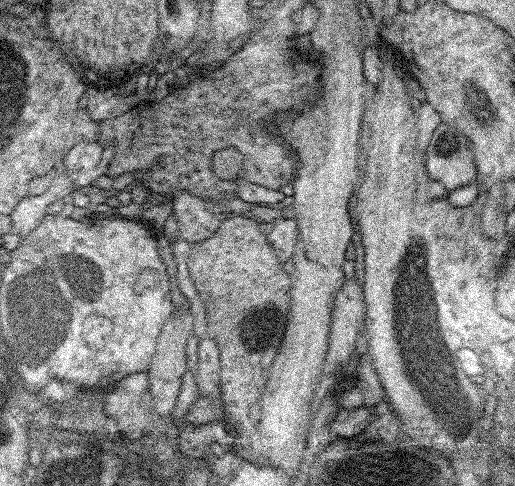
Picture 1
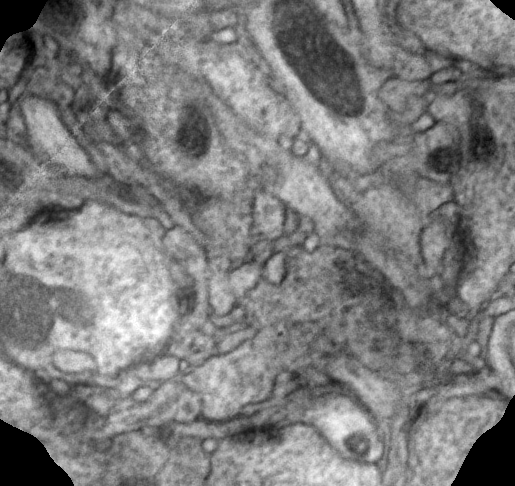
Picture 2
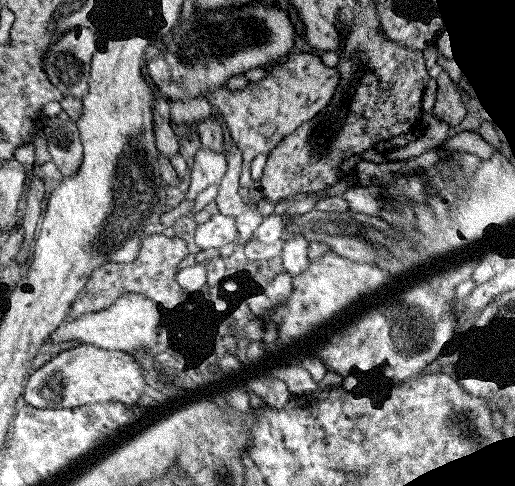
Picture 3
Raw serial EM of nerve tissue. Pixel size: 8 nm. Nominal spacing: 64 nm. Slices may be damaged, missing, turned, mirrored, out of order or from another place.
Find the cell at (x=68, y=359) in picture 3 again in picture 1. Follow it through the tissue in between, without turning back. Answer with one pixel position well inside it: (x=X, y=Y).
(x=178, y=8)

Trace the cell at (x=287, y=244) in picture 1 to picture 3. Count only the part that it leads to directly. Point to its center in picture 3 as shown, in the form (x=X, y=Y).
(x=217, y=231)

